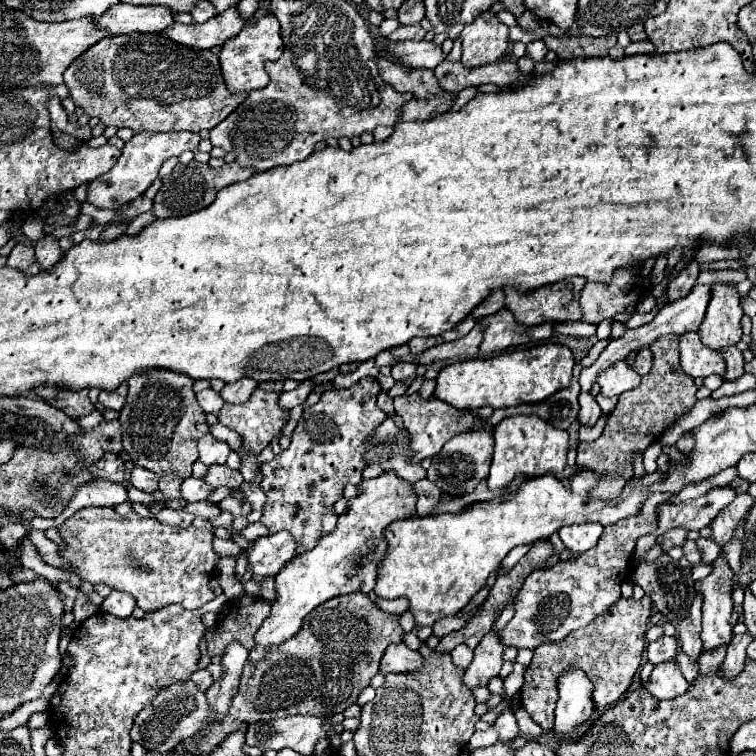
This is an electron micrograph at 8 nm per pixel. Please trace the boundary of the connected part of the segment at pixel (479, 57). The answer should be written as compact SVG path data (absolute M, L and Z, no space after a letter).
M484 12L474 24L464 26L462 38L462 64L466 68L498 62L508 50L508 26L496 14Z

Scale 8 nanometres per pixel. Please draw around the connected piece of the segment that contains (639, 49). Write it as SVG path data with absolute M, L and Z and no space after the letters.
M632 42L628 48L626 48L626 54L628 56L634 56L634 54L654 54L656 50L654 50L654 46L652 46L652 42Z

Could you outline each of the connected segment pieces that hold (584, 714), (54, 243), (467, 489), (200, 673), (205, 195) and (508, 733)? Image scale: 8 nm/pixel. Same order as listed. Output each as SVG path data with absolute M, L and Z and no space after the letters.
M572 666L560 674L558 692L560 698L556 702L554 732L560 738L570 738L574 736L574 728L578 724L584 724L594 712L594 686L586 678L586 672L582 668Z
M46 234L44 238L40 238L34 244L36 250L36 260L40 262L42 270L50 270L60 258L62 258L62 250L58 246L58 238L52 234Z
M478 430L478 432L456 434L450 442L444 444L440 454L432 458L432 464L428 468L428 480L436 484L442 492L452 494L452 496L472 494L476 486L488 478L488 470L492 462L492 448L494 448L494 438L490 432Z
M200 668L200 670L196 670L192 676L190 676L190 680L202 690L202 692L206 692L208 690L208 686L214 682L212 680L212 676L210 674L206 674L206 670L204 668Z
M192 160L190 164L176 164L172 174L162 180L162 188L158 190L158 194L154 198L152 212L156 214L156 218L170 218L170 216L192 214L196 210L202 210L202 208L210 206L214 202L218 190L222 190L228 184L234 184L234 182L240 182L240 180L248 180L252 174L254 174L252 170L242 168L236 162L224 164L220 168L212 168L212 166L200 164L196 160Z
M506 708L504 712L498 714L494 728L498 730L500 740L512 740L518 736L518 724L516 724L516 718L512 714L512 708Z

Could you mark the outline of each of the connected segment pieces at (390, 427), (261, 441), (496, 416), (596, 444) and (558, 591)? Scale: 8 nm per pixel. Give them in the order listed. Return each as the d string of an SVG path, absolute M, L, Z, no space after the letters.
M386 418L374 430L366 448L366 464L380 464L384 472L396 472L396 476L408 482L418 482L426 478L426 470L418 462L408 462L412 460L410 436L406 436L392 418Z
M256 388L246 404L224 404L218 420L244 438L242 450L260 454L272 442L272 438L280 434L286 416L288 410L278 406L276 392Z
M576 364L570 388L560 390L560 392L552 394L550 398L546 398L544 402L538 402L538 404L522 404L516 408L496 409L486 419L486 422L495 427L506 417L520 414L538 414L548 424L566 430L578 418L578 394L580 394L578 374L580 374L580 370L582 370L582 366Z
M664 334L656 338L650 346L652 368L642 376L642 384L630 392L620 394L616 408L606 416L604 432L594 442L578 444L576 466L584 470L598 470L606 474L592 490L592 498L612 500L618 496L633 472L634 454L642 454L652 442L656 442L666 428L670 428L680 416L692 410L696 404L696 384L692 378L680 370L678 362L678 334Z
M652 494L652 498L644 502L638 514L628 516L616 524L604 526L604 534L600 536L598 544L588 552L582 552L578 558L572 560L560 560L552 568L534 570L524 580L524 586L518 592L514 604L516 614L498 634L500 640L506 646L534 650L544 642L564 640L572 630L578 630L590 624L596 616L604 614L620 598L620 584L632 570L630 558L634 554L636 540L640 536L656 532L656 506L664 500L668 500L668 494Z

